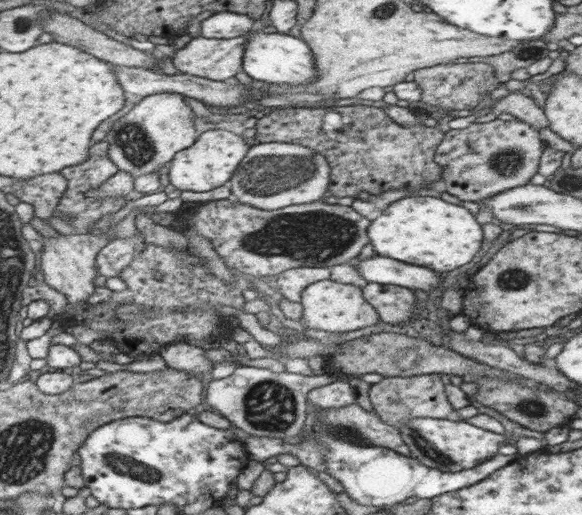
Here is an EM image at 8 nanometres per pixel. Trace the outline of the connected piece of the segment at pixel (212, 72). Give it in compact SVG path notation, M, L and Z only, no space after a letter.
M251 31L230 40L200 35L175 51L171 61L182 73L214 81L234 81L234 77L243 70L242 53L248 32Z

